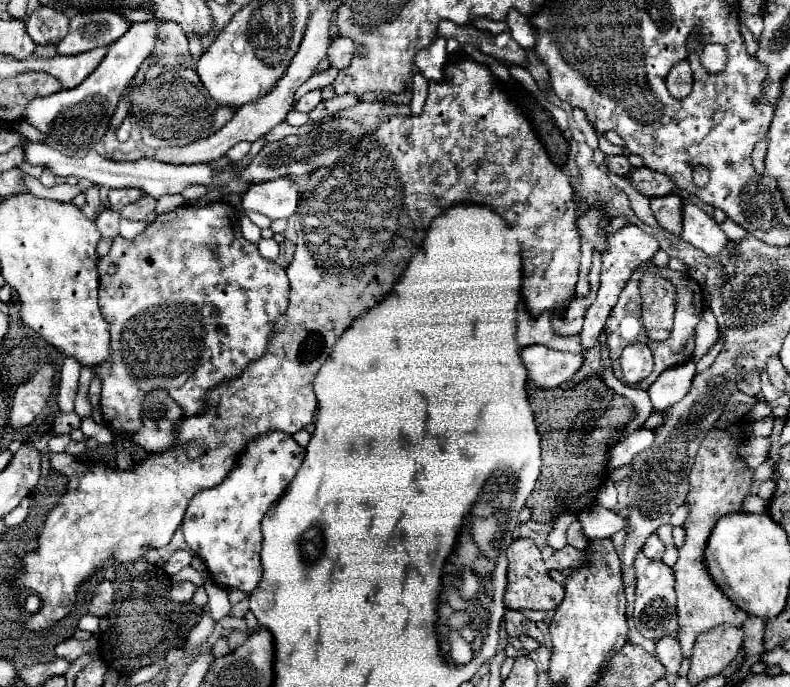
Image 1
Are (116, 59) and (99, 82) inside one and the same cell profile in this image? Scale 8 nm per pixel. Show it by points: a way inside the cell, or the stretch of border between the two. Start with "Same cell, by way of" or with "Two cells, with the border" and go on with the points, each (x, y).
Same cell, by way of (110, 72)

